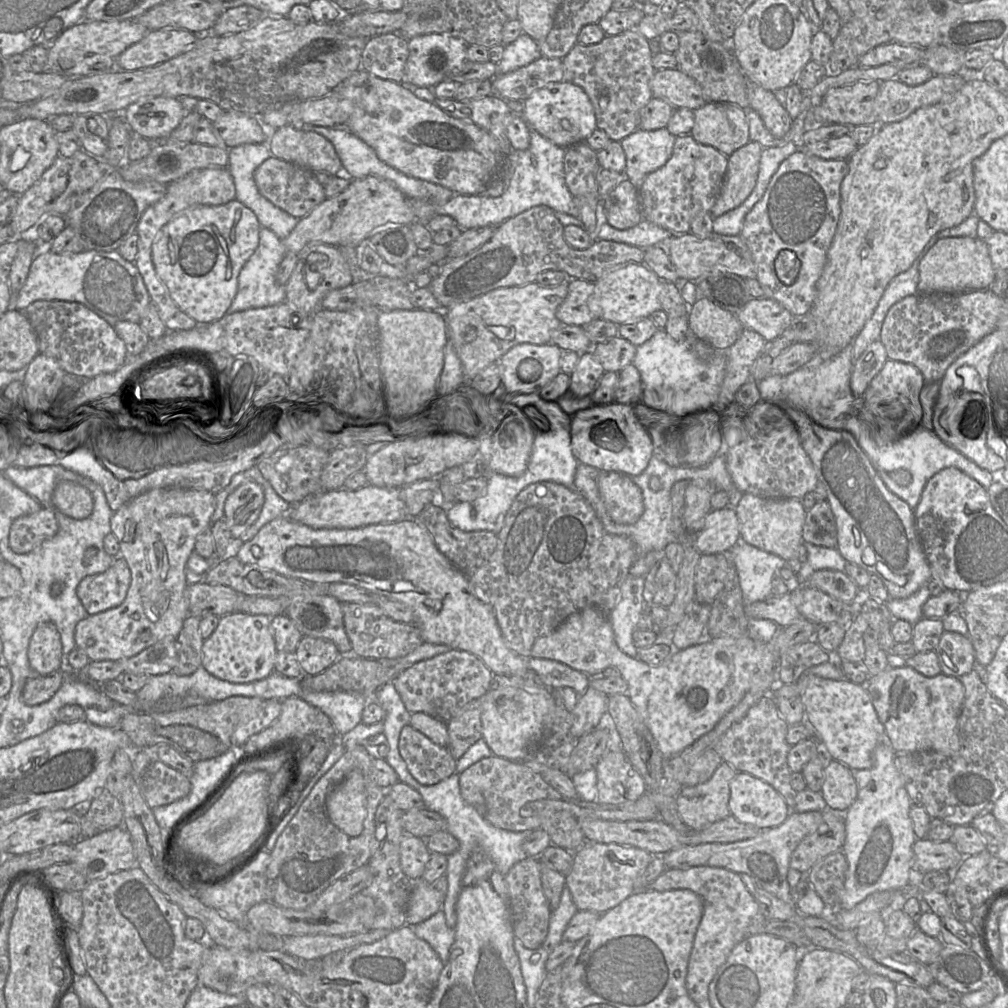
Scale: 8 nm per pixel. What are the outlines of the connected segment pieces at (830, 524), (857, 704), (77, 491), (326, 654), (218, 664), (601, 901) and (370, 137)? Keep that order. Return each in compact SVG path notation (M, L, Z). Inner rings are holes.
M817 501L810 510L806 511L802 539L803 542L817 546L836 548L837 526L828 501Z
M814 675L810 676L800 699L805 717L821 734L824 747L832 759L842 762L851 770L872 767L873 751L878 744L886 741L886 732L865 685L853 683L846 678L832 680Z
M63 481L53 493L54 507L74 519L85 519L93 511L91 492L80 482Z
M309 636L302 637L295 655L304 676L315 676L322 673L341 657L333 642Z
M233 612L221 617L212 635L204 640L202 666L215 677L231 683L250 683L275 671L277 649L271 617Z
M587 841L574 852L574 864L566 876L566 886L580 911L603 914L635 892L635 882L653 859L648 851L616 843Z
M360 68L330 93L337 94L353 103L353 112L347 120L345 128L373 148L381 161L407 176L441 185L452 190L456 195L477 195L482 194L499 173L499 141L494 136L474 124L470 118L454 118L434 103L419 99L401 83L379 78Z

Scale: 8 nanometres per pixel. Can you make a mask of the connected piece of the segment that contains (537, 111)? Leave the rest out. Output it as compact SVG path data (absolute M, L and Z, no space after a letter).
M567 81L551 82L534 91L524 102L523 119L557 146L568 148L586 139L597 128L596 115L587 93Z

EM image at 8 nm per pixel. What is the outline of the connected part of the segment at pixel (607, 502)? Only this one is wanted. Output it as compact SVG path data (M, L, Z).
M600 472L598 490L607 513L615 523L634 524L642 516L642 494L630 476L617 472Z

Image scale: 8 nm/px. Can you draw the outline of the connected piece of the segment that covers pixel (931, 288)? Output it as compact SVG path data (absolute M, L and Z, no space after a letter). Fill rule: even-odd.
M948 237L937 241L919 264L917 294L962 293L989 289L996 279L985 241L970 237Z

